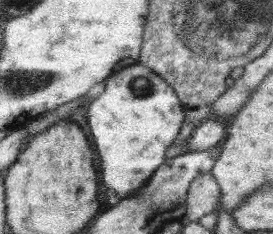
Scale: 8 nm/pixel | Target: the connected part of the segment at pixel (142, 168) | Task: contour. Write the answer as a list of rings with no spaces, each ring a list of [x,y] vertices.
[[[139,63],[113,72],[104,82],[104,89],[89,103],[89,133],[93,137],[99,156],[99,169],[103,185],[113,189],[120,198],[133,197],[133,193],[148,184],[149,176],[163,163],[165,150],[171,147],[181,127],[184,107],[174,91],[148,66]]]

